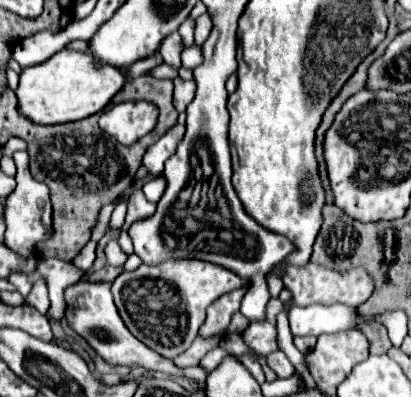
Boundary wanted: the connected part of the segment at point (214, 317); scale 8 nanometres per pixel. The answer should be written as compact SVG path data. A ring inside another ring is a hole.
M235 290L235 292L227 294L227 296L221 296L215 304L211 304L207 308L207 318L205 318L203 326L199 328L199 334L207 338L207 336L223 332L229 326L231 316L235 312L239 312L243 296L245 296L245 290Z

